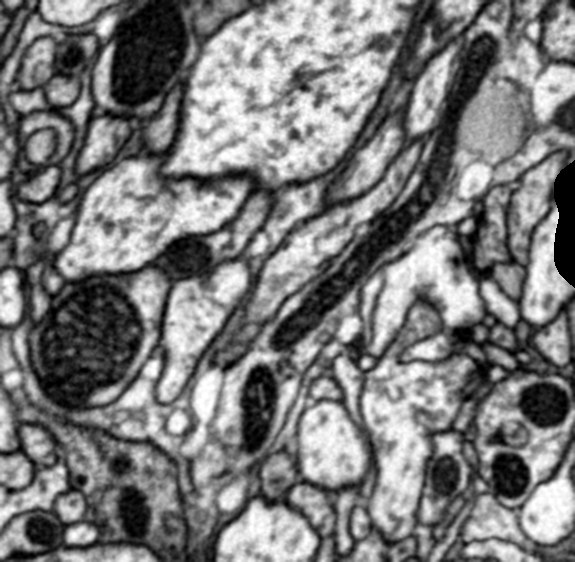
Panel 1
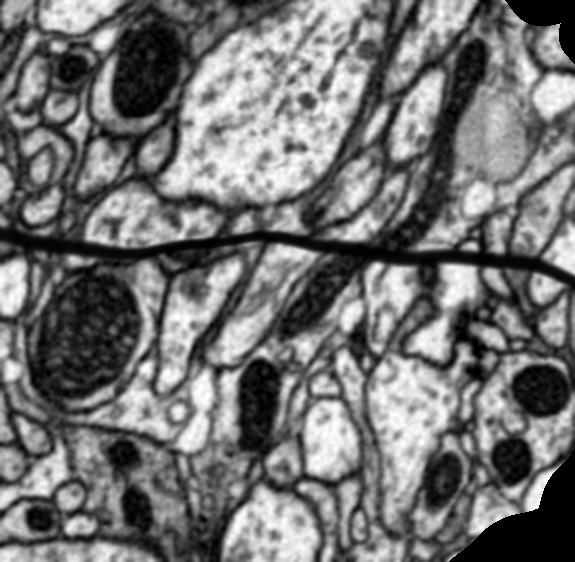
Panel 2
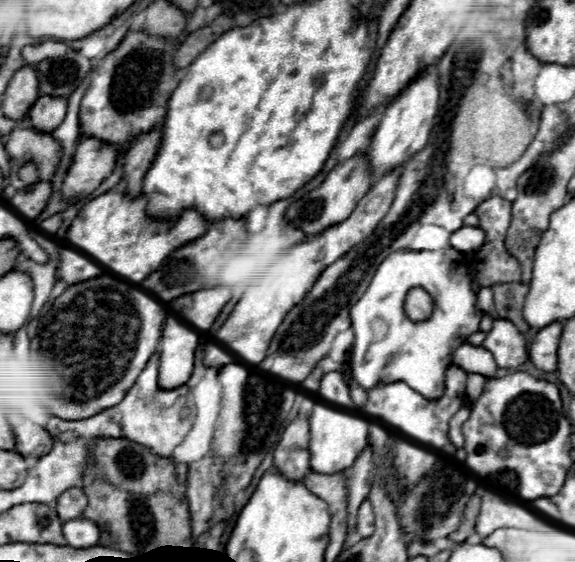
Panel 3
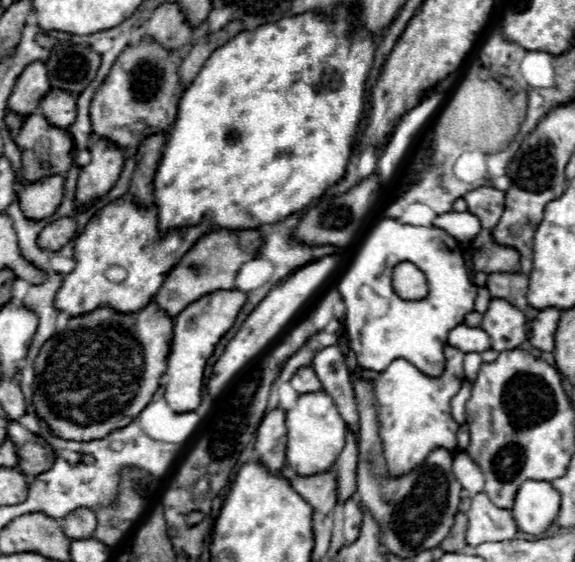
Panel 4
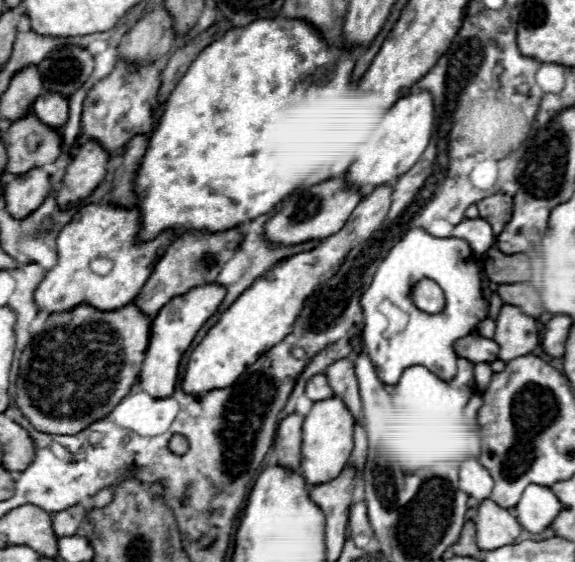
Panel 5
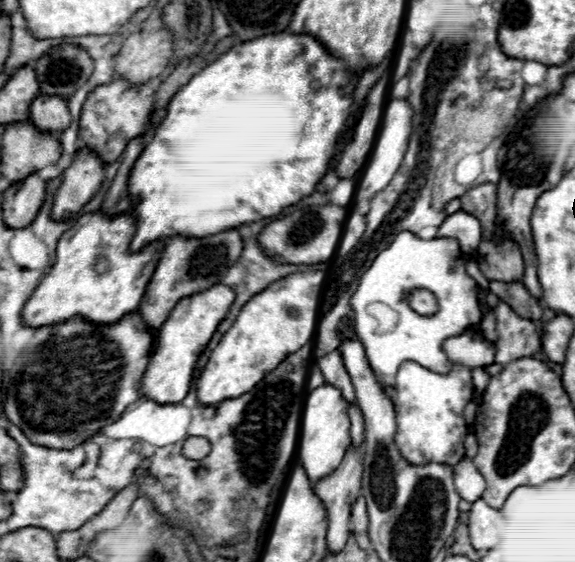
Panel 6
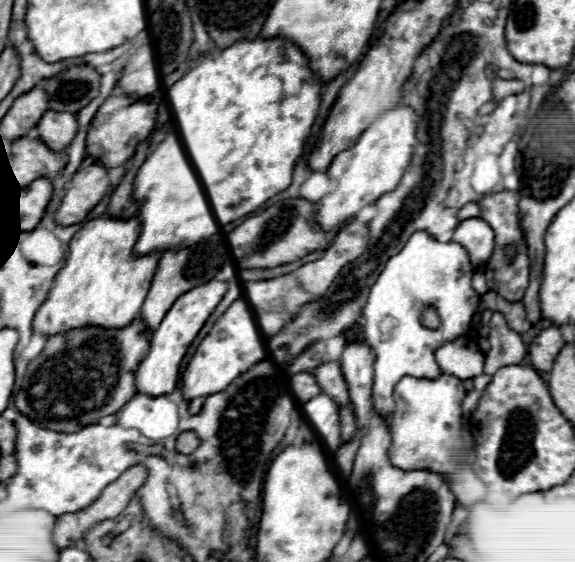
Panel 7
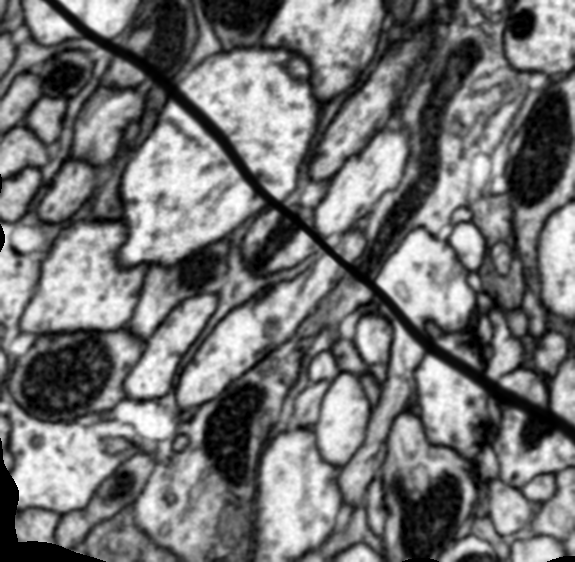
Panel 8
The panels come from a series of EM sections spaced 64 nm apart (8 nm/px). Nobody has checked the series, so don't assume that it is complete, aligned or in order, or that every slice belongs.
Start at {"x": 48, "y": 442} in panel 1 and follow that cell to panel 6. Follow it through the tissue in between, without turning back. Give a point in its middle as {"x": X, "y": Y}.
{"x": 5, "y": 450}

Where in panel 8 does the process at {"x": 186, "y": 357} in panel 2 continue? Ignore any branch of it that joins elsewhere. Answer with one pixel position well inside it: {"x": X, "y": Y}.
{"x": 154, "y": 376}

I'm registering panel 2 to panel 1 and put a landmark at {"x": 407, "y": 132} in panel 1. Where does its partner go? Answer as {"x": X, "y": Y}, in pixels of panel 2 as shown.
{"x": 399, "y": 143}

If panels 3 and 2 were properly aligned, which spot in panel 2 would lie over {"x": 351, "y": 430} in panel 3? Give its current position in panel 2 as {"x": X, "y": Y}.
{"x": 343, "y": 440}

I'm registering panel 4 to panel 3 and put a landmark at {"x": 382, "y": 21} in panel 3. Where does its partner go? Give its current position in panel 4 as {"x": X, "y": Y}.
{"x": 393, "y": 21}

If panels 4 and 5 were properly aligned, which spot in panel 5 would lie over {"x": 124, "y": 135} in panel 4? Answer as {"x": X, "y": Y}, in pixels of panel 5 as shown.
{"x": 116, "y": 129}

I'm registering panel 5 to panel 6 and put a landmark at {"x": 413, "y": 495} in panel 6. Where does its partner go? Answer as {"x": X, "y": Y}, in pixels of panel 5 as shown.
{"x": 417, "y": 495}

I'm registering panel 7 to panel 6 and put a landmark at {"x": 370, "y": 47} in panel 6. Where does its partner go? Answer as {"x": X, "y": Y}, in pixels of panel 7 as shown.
{"x": 345, "y": 40}

